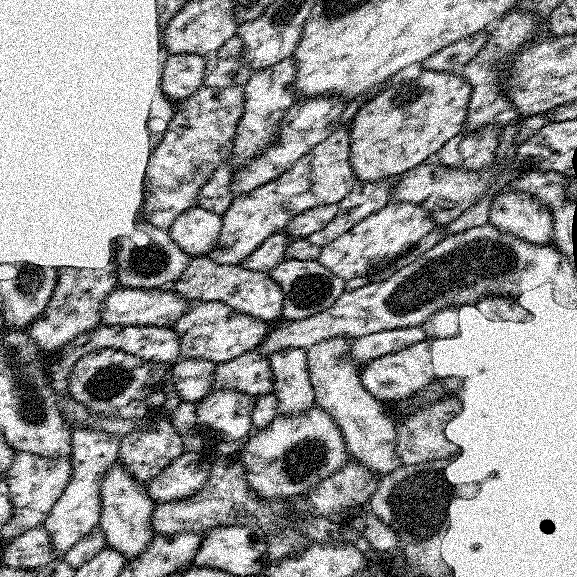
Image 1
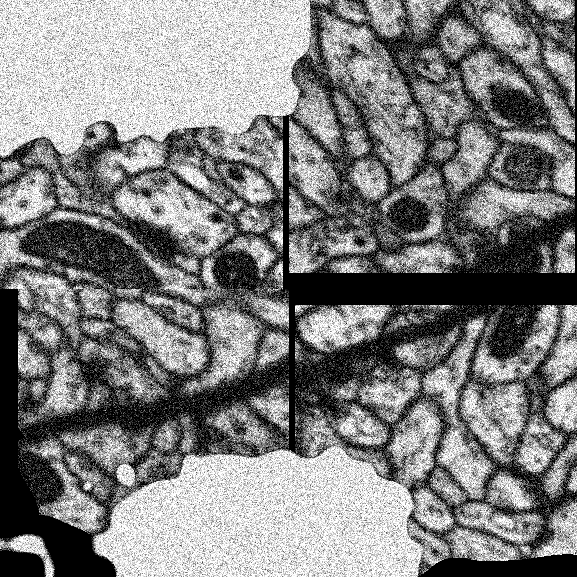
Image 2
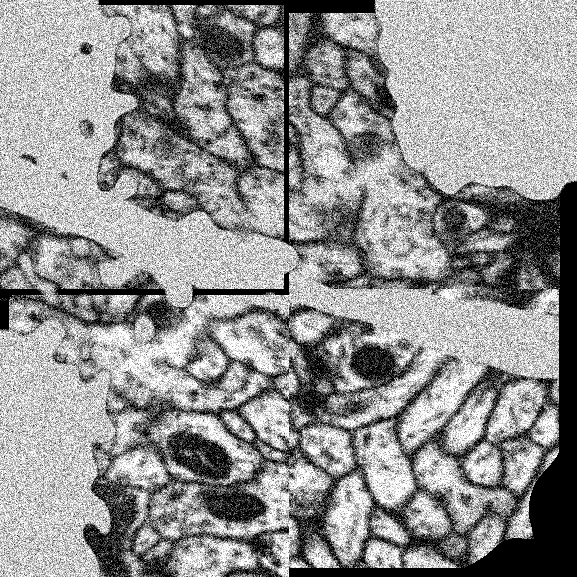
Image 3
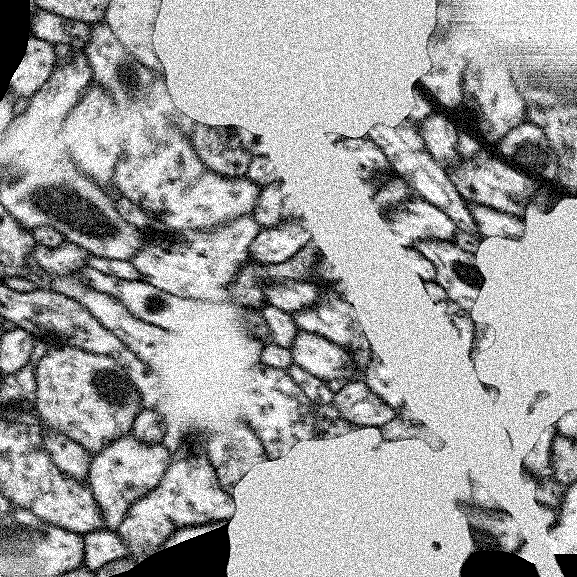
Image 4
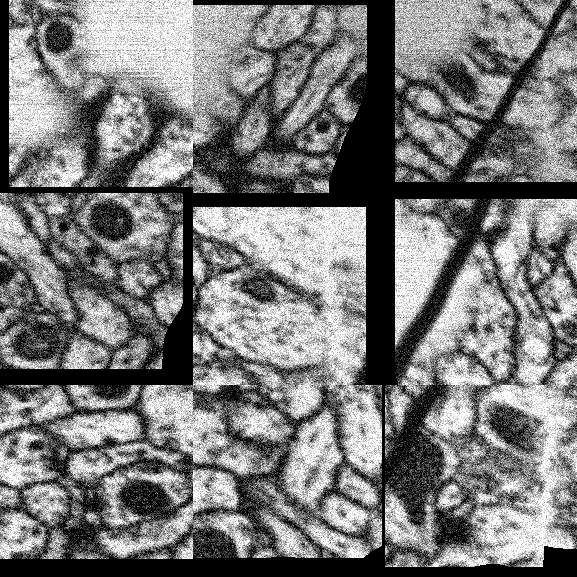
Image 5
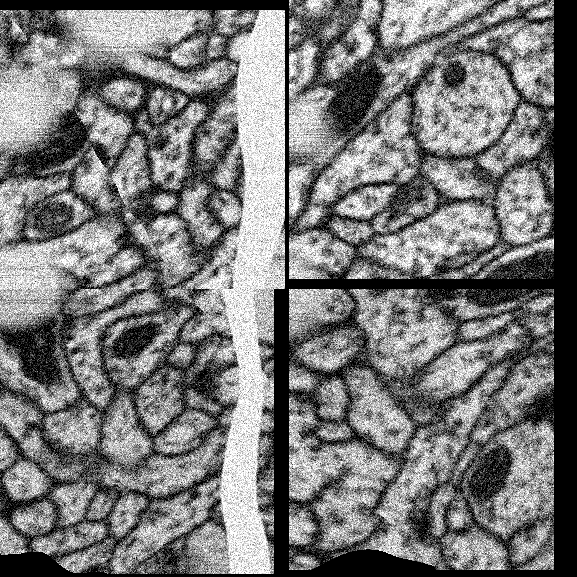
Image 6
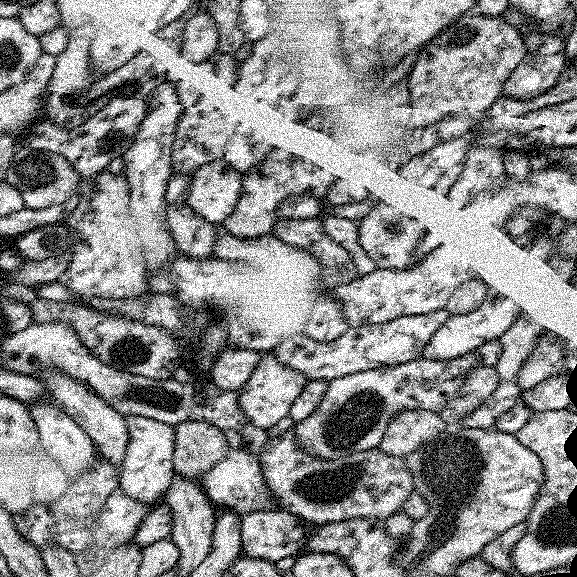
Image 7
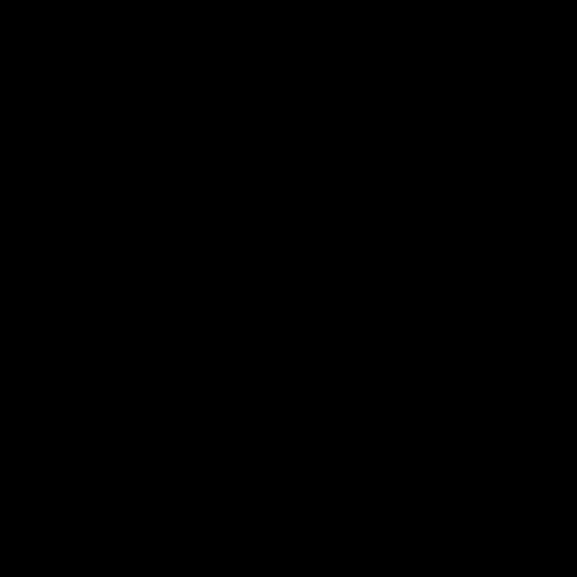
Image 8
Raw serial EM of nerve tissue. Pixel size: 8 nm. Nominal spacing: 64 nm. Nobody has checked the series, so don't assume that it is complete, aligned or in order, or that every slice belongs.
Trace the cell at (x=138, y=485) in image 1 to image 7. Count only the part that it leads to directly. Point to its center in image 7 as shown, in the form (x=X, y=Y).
(x=191, y=519)

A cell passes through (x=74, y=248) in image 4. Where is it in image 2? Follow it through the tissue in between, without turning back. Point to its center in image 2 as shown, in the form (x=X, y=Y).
(x=96, y=301)

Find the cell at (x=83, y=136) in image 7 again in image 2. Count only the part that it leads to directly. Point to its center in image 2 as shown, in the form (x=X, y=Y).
(x=446, y=106)

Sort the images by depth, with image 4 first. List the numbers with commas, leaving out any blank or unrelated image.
4, 6, 2, 1, 5, 3, 7

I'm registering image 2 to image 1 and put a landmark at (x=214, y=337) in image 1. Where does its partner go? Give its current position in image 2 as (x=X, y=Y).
(x=343, y=328)

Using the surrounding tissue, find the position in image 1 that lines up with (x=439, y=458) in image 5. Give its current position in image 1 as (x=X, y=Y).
(x=391, y=502)

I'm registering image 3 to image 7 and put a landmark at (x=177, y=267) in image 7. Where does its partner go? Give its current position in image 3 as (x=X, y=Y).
(x=318, y=253)

